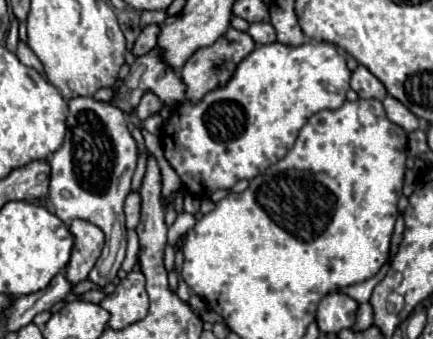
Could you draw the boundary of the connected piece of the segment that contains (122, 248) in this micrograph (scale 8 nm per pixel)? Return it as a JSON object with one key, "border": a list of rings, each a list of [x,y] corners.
{"border":[[[94,98],[68,100],[70,114],[66,118],[66,138],[60,150],[56,150],[50,164],[50,192],[48,204],[54,214],[68,222],[74,218],[90,220],[106,234],[104,250],[90,270],[88,280],[98,288],[110,284],[126,254],[126,224],[124,224],[124,200],[130,194],[130,180],[136,170],[138,146],[128,132],[124,112],[112,102],[100,102]]]}

